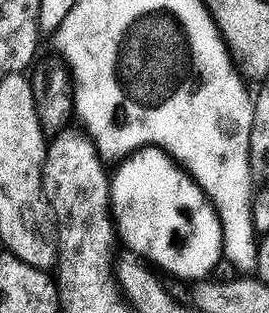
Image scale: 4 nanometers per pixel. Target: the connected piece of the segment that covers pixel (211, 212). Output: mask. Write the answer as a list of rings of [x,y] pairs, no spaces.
[[[154,146],[140,148],[116,168],[111,206],[122,243],[124,240],[136,257],[146,258],[156,269],[164,268],[179,280],[208,279],[219,259],[224,259],[225,249],[223,224],[207,193],[168,153]]]

